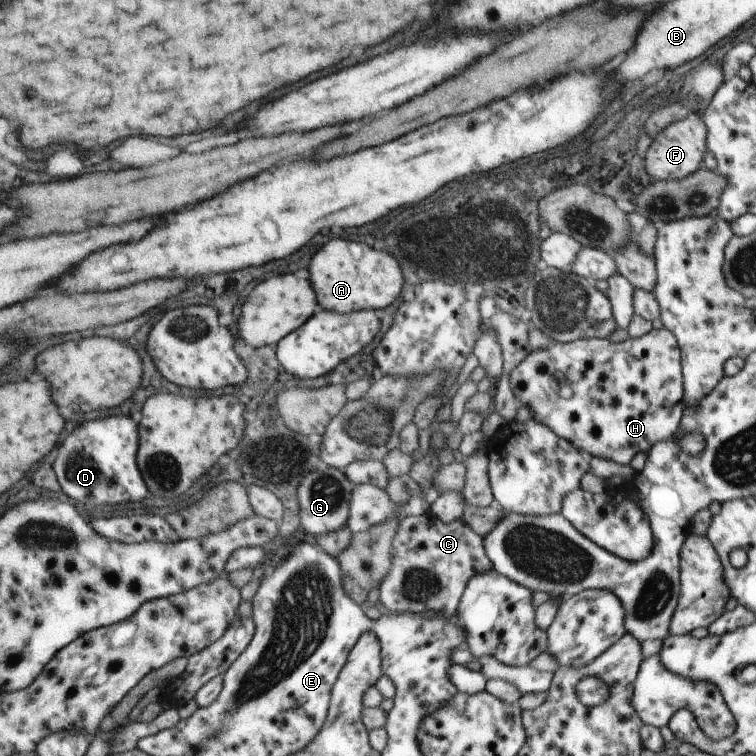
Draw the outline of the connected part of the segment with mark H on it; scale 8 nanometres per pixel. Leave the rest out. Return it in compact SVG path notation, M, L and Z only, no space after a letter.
M664 327L617 343L595 338L567 343L550 341L546 348L530 351L511 372L511 387L517 400L531 412L533 420L549 424L558 437L565 436L565 440L591 458L604 458L625 466L631 454L646 453L655 443L665 440L673 440L687 456L697 456L705 448L701 434L683 428L680 348L673 333Z

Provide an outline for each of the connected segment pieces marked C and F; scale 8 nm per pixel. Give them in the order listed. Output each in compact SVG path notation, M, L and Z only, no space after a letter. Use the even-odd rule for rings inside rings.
M429 512L401 519L391 543L391 566L378 586L379 607L389 613L407 613L407 582L409 582L409 613L453 618L459 596L475 575L492 568L484 551L484 539L464 521L445 523ZM415 564L423 564L417 568Z
M693 115L691 118L685 116L652 138L643 162L651 180L654 181L656 178L661 178L661 181L679 180L697 171L703 152L705 152L705 126L699 118L693 118Z

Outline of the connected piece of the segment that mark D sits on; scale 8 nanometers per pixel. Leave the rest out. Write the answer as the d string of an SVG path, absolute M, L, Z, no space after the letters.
M111 416L87 422L77 432L73 432L59 448L55 472L65 493L78 502L87 502L93 506L141 502L149 496L149 486L148 483L145 484L137 466L137 448L139 426L133 422L133 418Z

